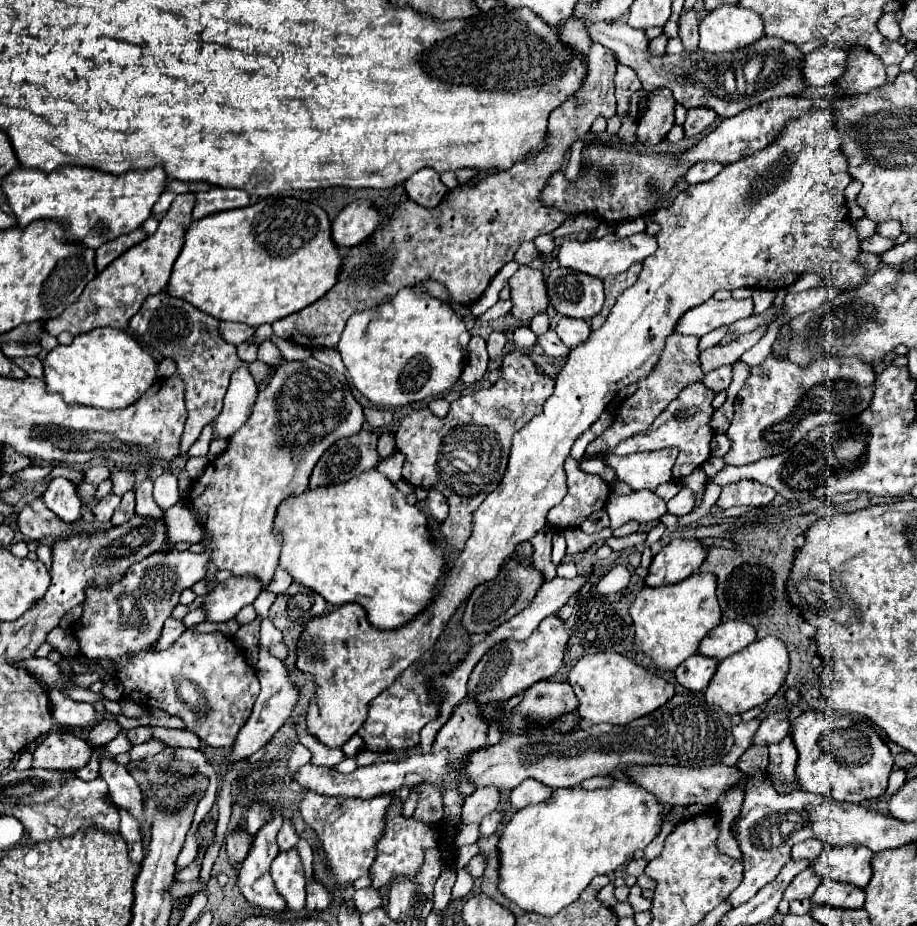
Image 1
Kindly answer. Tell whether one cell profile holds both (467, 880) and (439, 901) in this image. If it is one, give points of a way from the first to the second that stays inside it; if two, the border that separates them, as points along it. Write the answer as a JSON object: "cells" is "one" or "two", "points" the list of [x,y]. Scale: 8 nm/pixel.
{"cells":"two","points":[[451,902],[451,891],[454,887],[454,884],[456,883],[457,878],[456,868]]}

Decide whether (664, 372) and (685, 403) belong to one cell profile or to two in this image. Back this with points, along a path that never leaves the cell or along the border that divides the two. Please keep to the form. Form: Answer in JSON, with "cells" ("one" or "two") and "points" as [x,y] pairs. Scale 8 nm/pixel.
{"cells":"two","points":[[640,433],[649,428],[649,425],[660,416],[668,407],[668,404],[674,398],[677,398],[678,394],[688,384],[703,381]]}

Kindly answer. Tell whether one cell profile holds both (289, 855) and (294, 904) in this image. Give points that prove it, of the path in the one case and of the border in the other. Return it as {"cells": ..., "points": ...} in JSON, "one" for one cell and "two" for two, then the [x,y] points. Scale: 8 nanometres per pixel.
{"cells":"one","points":[[286,890]]}

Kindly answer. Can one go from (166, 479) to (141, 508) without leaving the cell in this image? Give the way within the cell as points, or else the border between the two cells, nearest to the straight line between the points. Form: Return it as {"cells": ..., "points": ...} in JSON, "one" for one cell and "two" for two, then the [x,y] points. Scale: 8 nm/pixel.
{"cells":"two","points":[[153,481],[153,495],[155,501],[157,502],[157,505],[160,506],[160,508],[163,511],[165,511]]}

